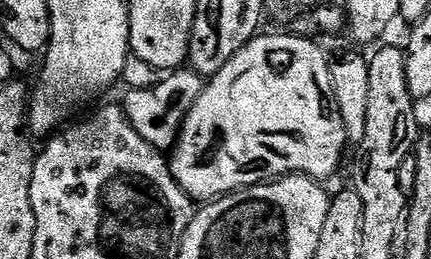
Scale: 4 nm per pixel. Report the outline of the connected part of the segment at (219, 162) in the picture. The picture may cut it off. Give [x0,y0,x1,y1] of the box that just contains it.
[169,33,349,203]

